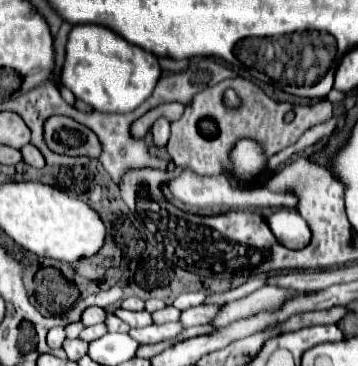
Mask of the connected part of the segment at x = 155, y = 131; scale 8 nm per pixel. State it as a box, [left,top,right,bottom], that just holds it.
[152,118,170,148]

